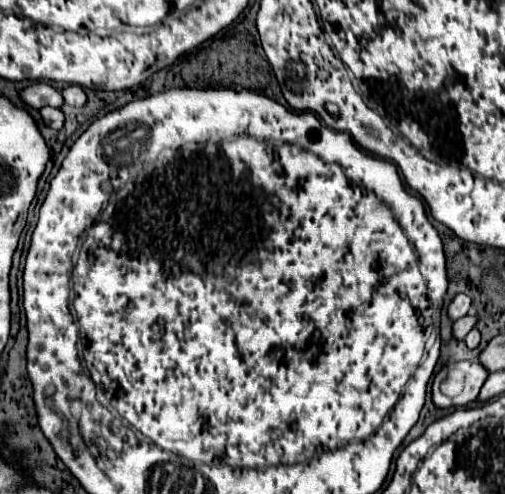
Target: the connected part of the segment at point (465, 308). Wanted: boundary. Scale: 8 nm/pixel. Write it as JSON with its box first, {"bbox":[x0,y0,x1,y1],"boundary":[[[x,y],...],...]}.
{"bbox":[448,293,472,321],"boundary":[[[458,293],[458,295],[452,299],[450,307],[448,307],[448,315],[450,315],[450,319],[456,321],[456,319],[464,317],[464,315],[470,311],[470,305],[472,305],[470,297],[464,295],[464,293]]]}

